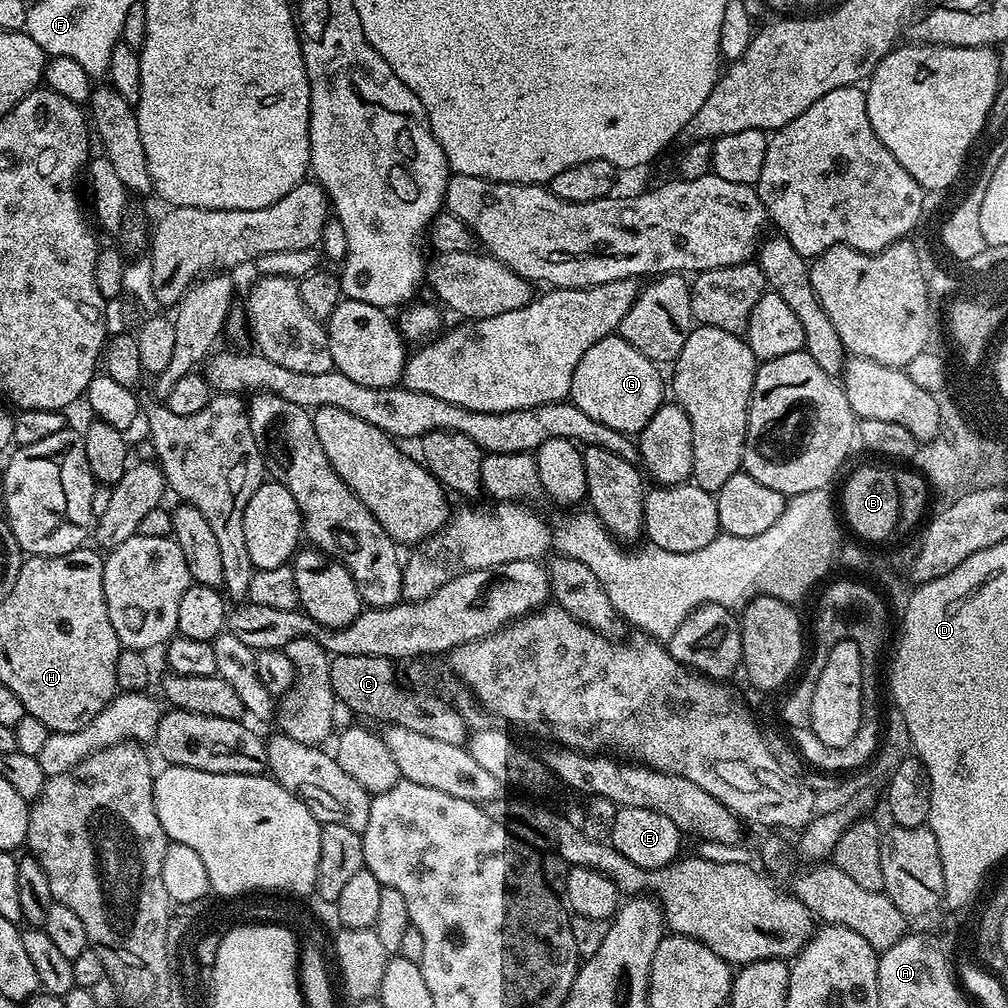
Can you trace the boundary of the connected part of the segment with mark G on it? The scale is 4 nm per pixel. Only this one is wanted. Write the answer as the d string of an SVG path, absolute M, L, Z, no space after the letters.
M613 334L594 342L594 346L582 354L574 369L570 400L582 410L582 414L590 414L594 422L602 422L610 426L610 430L635 437L665 403L666 380L660 377L660 372L661 369L646 358L646 354L630 346L630 342L620 335Z

